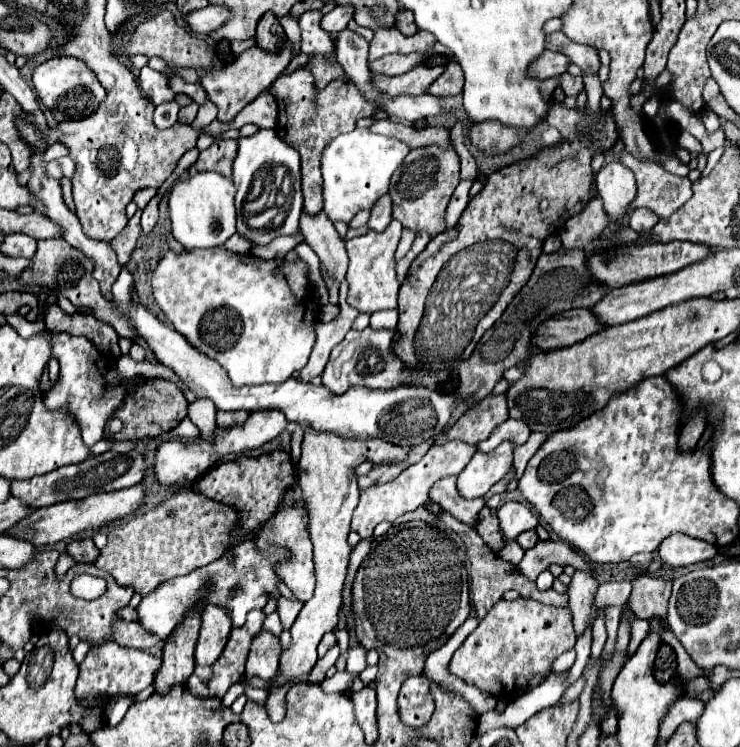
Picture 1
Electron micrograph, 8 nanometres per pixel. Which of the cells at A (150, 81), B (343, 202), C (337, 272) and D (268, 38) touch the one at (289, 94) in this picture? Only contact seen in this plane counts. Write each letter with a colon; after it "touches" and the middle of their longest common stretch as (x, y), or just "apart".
A: apart
B: touches (320, 164)
C: touches (312, 215)
D: apart

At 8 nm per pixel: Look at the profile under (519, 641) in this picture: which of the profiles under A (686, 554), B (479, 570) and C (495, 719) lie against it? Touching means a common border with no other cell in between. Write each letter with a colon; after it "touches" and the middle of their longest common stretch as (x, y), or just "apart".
A: apart
B: touches (543, 602)
C: touches (529, 690)

